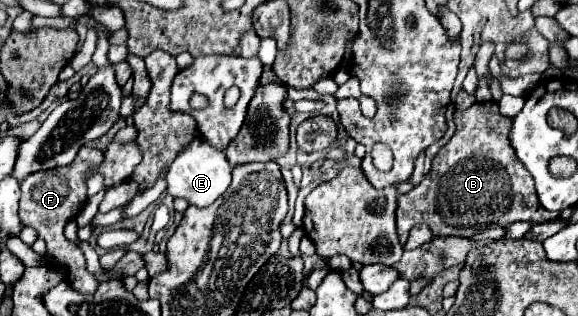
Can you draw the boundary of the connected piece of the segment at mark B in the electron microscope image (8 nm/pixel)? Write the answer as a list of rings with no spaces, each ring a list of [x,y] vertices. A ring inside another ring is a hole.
[[[475,102],[467,110],[457,110],[453,120],[455,134],[433,158],[429,174],[397,200],[396,228],[401,244],[417,224],[429,224],[435,236],[473,236],[485,228],[509,226],[519,220],[539,224],[559,216],[539,204],[533,178],[509,142],[513,120],[499,112],[497,102]]]

